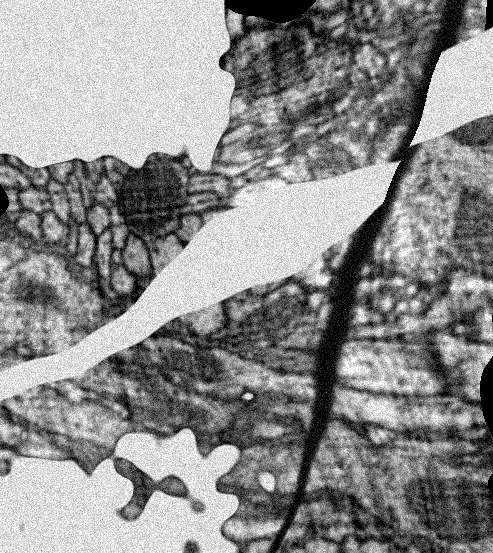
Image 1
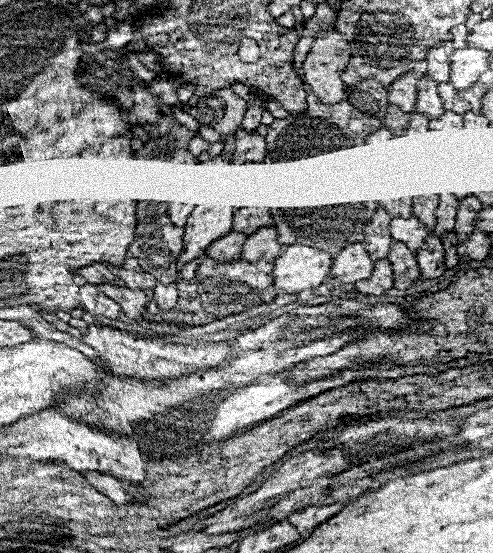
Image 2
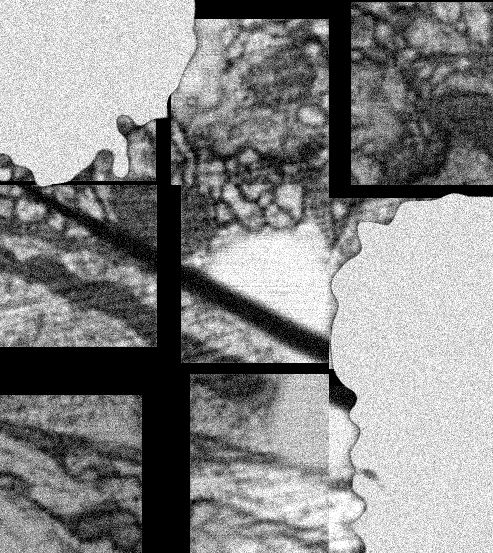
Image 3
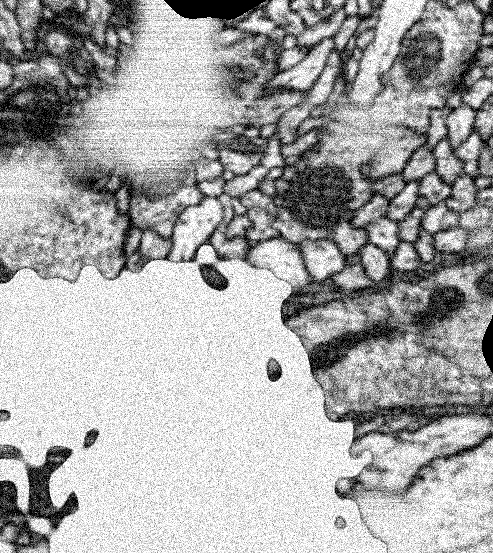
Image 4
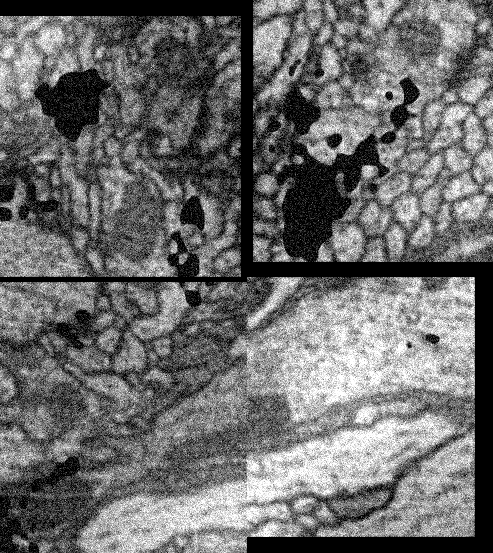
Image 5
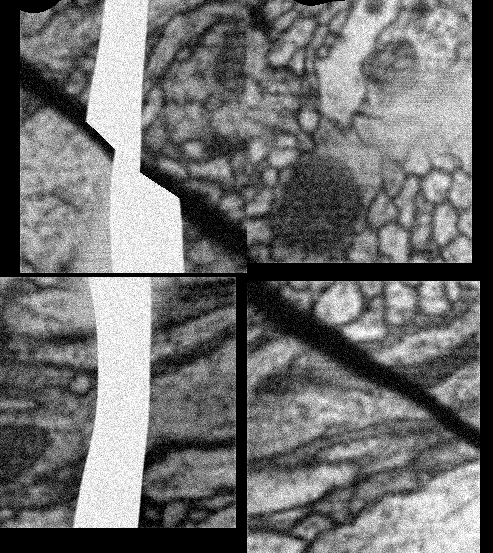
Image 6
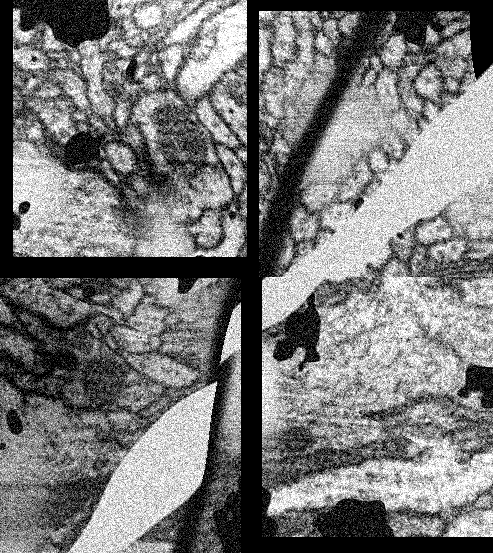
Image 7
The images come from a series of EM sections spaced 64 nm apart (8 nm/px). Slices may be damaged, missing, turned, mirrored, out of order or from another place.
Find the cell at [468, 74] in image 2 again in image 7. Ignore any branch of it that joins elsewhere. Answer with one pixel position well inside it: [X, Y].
[386, 85]

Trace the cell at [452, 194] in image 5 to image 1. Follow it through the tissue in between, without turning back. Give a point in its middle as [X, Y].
[60, 204]

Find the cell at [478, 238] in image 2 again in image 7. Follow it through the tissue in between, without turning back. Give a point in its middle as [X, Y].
[443, 253]

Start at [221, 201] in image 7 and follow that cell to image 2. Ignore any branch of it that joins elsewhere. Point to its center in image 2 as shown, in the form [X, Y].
[161, 244]

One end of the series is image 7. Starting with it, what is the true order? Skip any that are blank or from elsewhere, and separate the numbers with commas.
7, 5, 4, 3, 6, 1, 2

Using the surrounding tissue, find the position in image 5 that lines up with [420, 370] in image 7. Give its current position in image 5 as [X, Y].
[411, 362]

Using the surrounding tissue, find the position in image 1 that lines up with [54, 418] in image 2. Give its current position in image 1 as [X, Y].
[428, 401]

